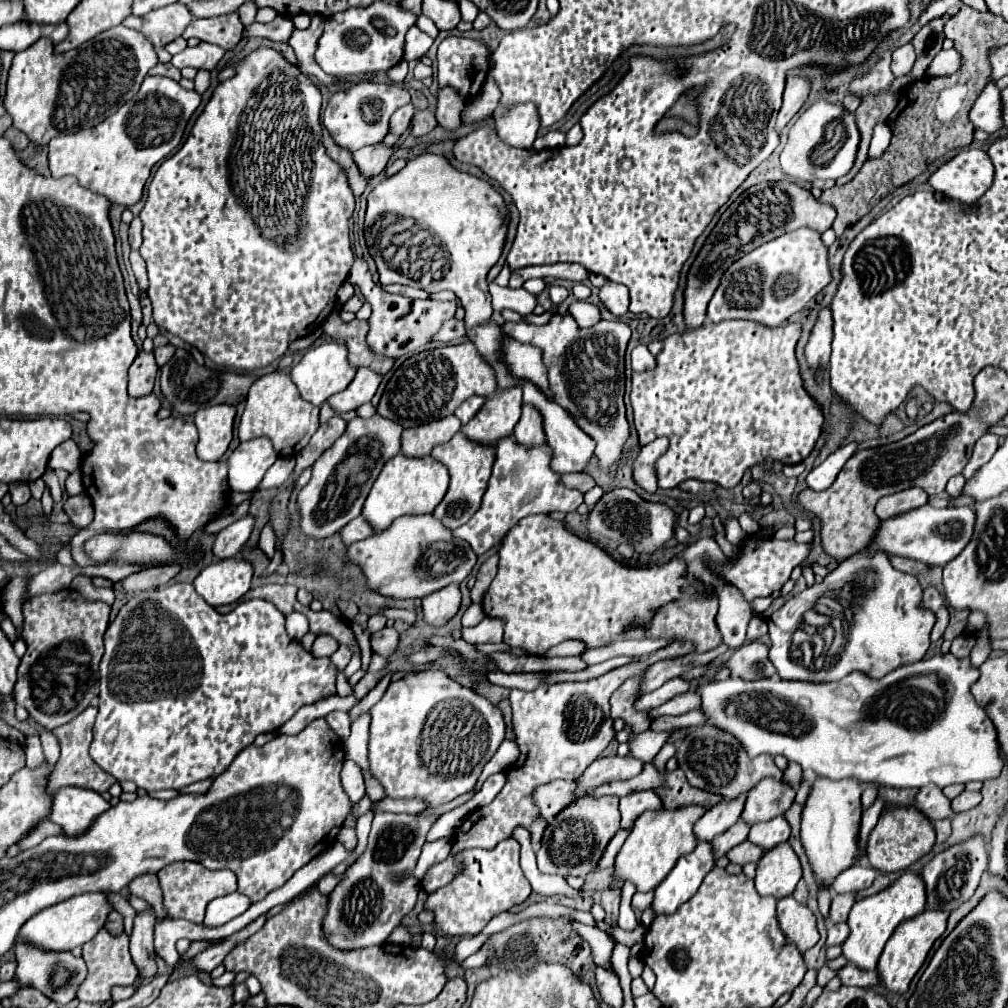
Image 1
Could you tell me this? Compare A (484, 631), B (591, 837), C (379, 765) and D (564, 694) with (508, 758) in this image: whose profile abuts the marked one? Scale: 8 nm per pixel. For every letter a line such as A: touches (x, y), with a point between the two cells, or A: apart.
A: apart
B: apart
C: touches (485, 764)
D: touches (517, 757)

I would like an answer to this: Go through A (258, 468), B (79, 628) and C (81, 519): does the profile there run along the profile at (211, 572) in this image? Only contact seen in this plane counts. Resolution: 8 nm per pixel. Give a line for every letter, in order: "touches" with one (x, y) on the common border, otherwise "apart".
A: apart
B: apart
C: apart

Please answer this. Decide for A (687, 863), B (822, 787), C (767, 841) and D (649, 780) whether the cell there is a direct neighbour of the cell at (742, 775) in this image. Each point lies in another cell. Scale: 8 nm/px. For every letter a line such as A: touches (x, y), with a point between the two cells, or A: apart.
A: apart
B: apart
C: apart
D: touches (697, 787)

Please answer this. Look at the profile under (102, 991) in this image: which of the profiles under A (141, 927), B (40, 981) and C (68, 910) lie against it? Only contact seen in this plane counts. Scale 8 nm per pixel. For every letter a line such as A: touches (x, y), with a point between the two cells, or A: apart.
A: touches (132, 957)
B: touches (85, 975)
C: touches (94, 936)

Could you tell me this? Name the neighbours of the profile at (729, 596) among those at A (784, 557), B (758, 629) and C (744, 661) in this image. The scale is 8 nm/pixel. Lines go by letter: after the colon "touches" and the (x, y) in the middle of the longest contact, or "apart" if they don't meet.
A: touches (738, 591)
B: touches (747, 627)
C: touches (739, 646)

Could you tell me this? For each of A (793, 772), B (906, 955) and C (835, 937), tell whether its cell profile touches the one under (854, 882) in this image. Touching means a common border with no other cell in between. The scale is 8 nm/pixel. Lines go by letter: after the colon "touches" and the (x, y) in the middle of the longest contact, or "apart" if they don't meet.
A: apart
B: apart
C: apart

